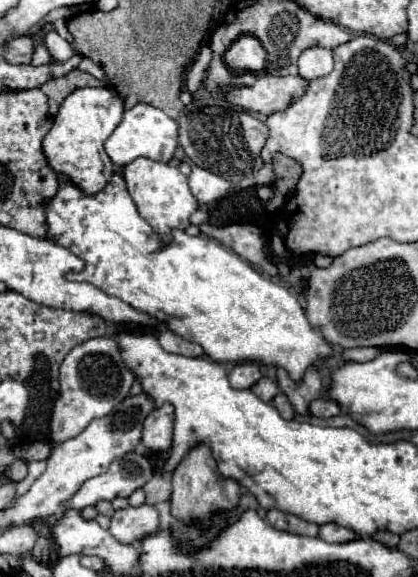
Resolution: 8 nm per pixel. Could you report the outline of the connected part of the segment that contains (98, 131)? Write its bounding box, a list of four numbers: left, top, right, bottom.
[42,88,122,196]

